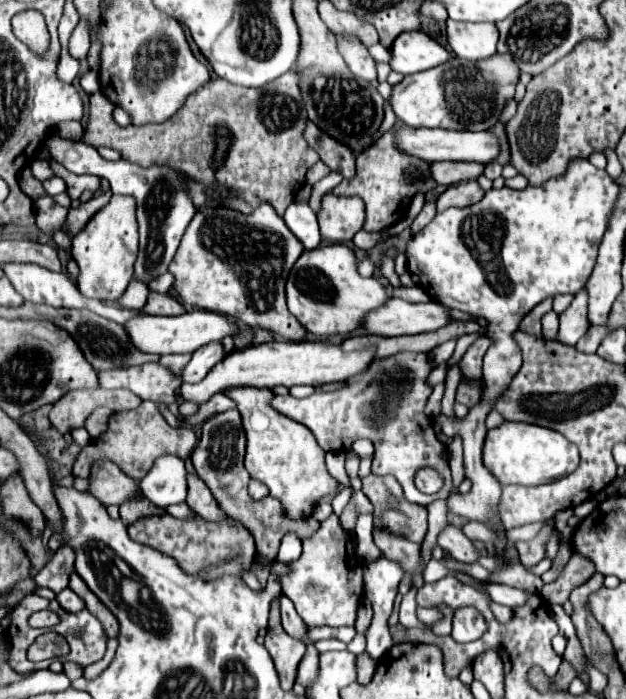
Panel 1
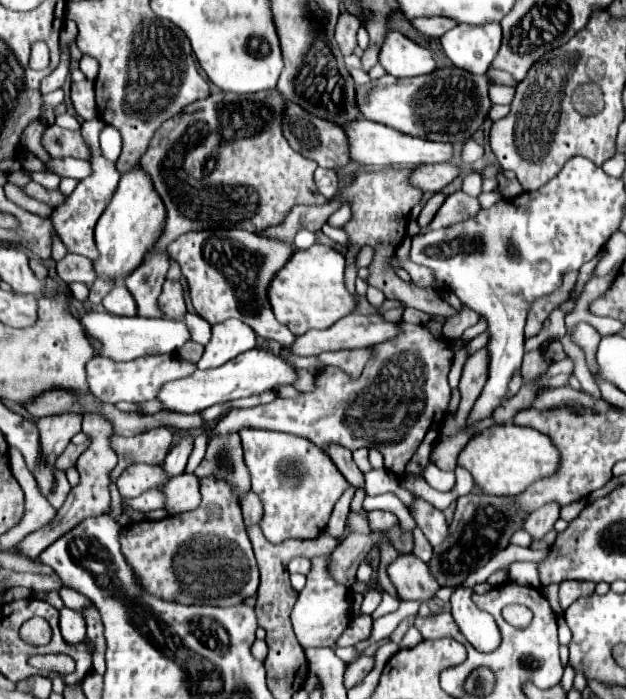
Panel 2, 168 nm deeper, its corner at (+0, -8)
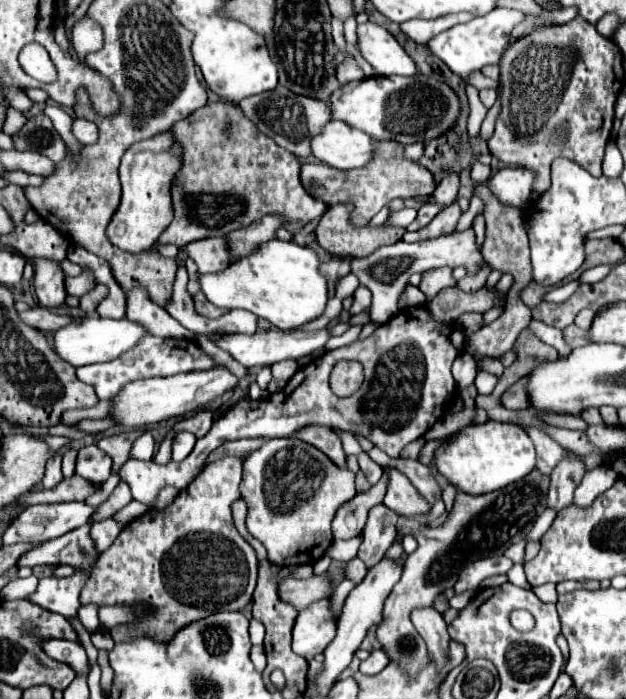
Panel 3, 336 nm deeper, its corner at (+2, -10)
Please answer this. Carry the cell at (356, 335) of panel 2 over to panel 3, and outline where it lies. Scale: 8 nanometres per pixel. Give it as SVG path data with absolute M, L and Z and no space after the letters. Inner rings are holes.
M328 327L318 329L318 331L280 331L280 329L270 329L270 331L256 331L254 335L230 335L230 337L214 337L210 335L210 339L226 349L236 361L240 361L244 367L254 367L254 365L274 365L278 361L284 359L302 359L306 355L312 355L316 349L322 349L326 345L326 341L330 339L330 331Z

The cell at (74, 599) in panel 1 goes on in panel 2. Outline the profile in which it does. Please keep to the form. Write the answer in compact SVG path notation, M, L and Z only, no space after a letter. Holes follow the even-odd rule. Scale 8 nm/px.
M62 609L60 627L62 627L64 641L70 643L70 645L78 645L86 639L86 623L84 623L84 617L78 611Z

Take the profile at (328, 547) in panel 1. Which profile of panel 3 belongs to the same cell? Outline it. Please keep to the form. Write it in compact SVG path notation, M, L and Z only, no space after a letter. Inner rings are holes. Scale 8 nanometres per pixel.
M328 599L310 603L306 609L298 611L294 629L292 629L294 653L302 655L306 661L312 661L336 635L334 613Z

